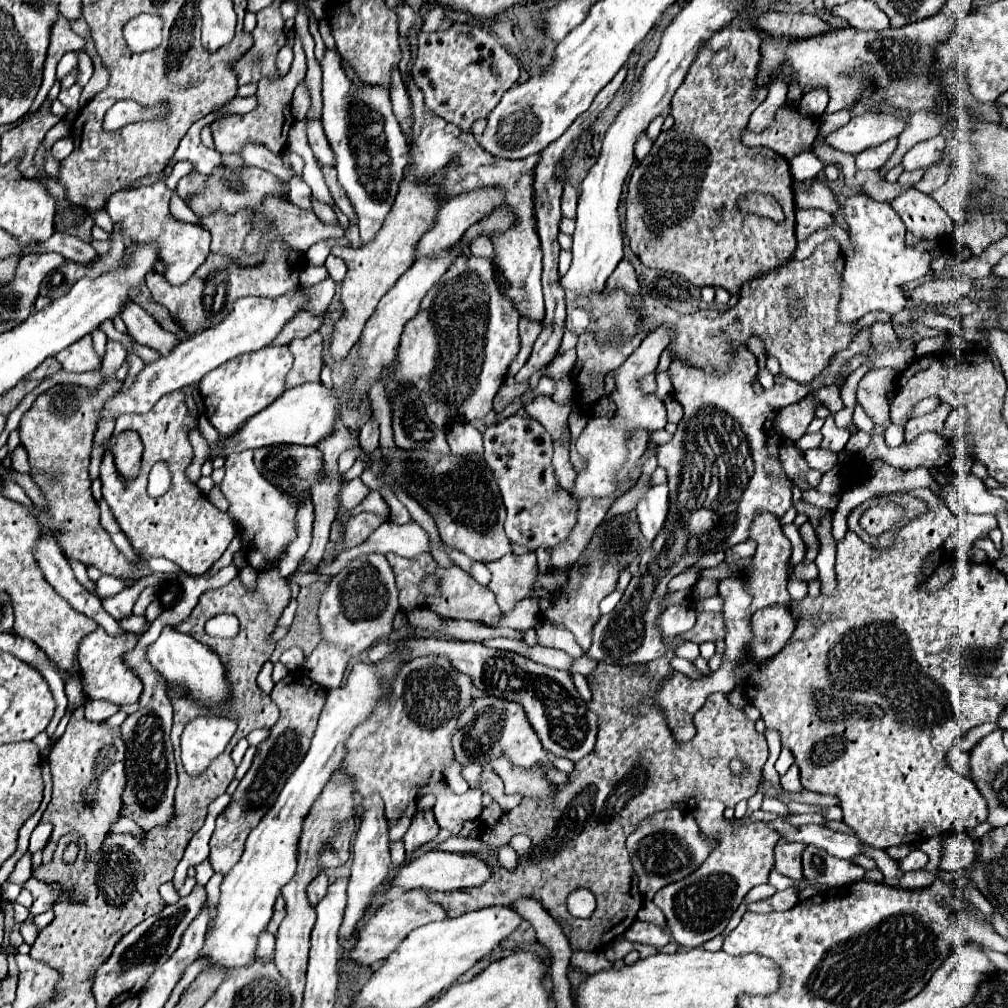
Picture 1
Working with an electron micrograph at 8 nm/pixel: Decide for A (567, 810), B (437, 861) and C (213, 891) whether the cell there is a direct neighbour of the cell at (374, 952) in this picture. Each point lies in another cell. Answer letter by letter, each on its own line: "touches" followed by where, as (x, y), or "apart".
A: touches (438, 902)
B: touches (419, 888)
C: apart

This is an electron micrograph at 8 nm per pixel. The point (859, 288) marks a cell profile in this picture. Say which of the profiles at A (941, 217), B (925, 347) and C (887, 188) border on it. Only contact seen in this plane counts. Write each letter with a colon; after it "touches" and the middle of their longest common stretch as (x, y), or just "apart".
A: touches (898, 216)
B: apart
C: touches (873, 198)

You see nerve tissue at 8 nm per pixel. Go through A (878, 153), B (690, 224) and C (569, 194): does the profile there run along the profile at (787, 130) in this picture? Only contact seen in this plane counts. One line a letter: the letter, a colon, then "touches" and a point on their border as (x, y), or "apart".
A: apart
B: touches (763, 146)
C: apart

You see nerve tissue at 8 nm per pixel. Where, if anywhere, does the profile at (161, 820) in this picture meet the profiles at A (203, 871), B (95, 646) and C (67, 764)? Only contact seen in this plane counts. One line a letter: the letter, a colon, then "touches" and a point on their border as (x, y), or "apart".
A: apart
B: touches (132, 670)
C: touches (125, 770)

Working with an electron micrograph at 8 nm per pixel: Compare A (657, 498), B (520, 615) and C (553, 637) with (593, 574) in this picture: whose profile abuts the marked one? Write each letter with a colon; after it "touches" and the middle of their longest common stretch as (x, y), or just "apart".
A: touches (640, 527)
B: touches (522, 600)
C: touches (567, 630)

